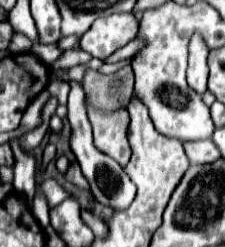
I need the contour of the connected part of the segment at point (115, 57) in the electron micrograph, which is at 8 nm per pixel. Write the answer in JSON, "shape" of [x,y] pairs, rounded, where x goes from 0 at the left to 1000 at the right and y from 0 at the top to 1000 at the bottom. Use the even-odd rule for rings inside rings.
{"shape":[[[600,154],[551,190],[516,202],[502,219],[493,219],[480,235],[462,243],[467,255],[498,259],[529,247],[551,247],[573,239],[573,259],[587,251],[587,231],[604,223],[613,198],[627,198],[640,186],[640,166],[627,158]]]}

